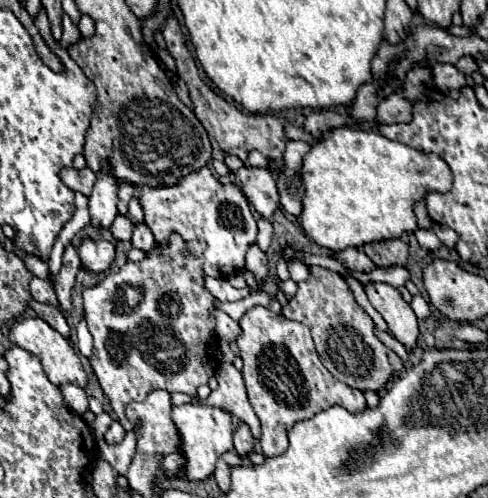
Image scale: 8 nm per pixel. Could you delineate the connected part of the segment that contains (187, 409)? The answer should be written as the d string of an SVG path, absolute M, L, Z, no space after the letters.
M176 405L172 409L172 419L180 429L182 437L182 453L186 457L186 467L182 479L198 481L208 479L216 467L216 459L232 449L232 415L220 407L208 405Z

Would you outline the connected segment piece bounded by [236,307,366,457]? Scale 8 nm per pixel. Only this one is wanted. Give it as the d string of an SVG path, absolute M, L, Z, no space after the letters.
M252 307L240 319L240 357L244 361L242 375L258 377L258 419L262 425L262 451L266 457L282 455L286 447L288 431L298 423L312 419L316 413L340 405L362 413L366 399L360 391L344 385L322 365L310 337L310 329L298 321L290 321L284 315L276 315L266 307Z

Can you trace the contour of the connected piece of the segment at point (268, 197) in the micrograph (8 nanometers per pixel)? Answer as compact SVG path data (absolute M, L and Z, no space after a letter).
M242 167L234 171L236 183L252 207L264 217L270 219L272 213L278 209L278 169L258 169L258 167Z

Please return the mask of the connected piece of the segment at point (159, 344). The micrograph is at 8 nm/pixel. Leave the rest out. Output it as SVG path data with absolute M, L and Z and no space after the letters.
M172 235L168 243L180 243L180 255L164 249L152 249L142 261L128 261L116 273L106 275L102 283L84 291L84 319L94 337L90 365L126 433L130 431L130 423L124 415L124 407L128 403L144 401L154 389L196 395L196 389L206 385L218 367L214 331L216 319L212 315L216 297L204 285L204 259L200 259L204 247L200 247L200 243L184 243L180 235Z

